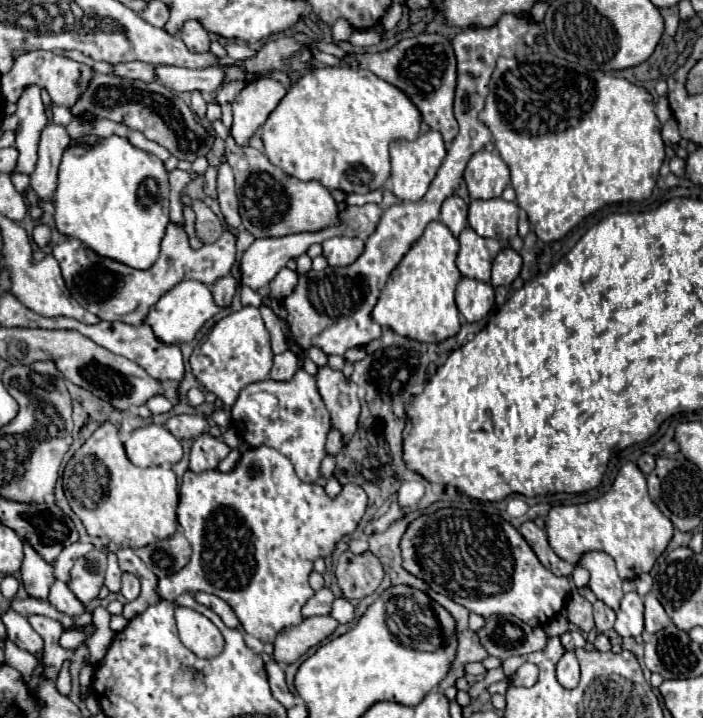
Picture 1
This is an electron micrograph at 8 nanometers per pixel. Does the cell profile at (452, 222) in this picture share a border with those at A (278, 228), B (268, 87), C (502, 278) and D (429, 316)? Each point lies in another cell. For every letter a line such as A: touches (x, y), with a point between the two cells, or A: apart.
A: apart
B: apart
C: apart
D: touches (447, 228)

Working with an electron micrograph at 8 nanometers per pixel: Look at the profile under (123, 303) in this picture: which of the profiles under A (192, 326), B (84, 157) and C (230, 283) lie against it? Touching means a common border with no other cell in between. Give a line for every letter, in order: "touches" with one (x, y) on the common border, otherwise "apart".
A: touches (173, 287)
B: touches (120, 261)
C: touches (218, 280)

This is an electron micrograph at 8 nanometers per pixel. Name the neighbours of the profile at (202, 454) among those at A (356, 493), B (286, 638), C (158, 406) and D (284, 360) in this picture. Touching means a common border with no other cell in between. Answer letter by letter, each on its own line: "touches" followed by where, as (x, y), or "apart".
A: touches (202, 471)
B: apart
C: apart
D: apart

